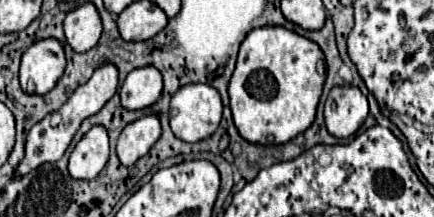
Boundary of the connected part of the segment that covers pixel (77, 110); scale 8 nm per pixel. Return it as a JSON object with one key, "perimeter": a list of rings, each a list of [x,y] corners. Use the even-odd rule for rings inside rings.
{"perimeter":[[[104,63],[104,65],[100,65],[100,67],[94,71],[94,75],[92,75],[84,85],[80,85],[80,87],[70,95],[70,99],[68,99],[58,111],[46,115],[40,123],[36,123],[36,125],[28,131],[26,155],[24,155],[22,163],[18,165],[18,175],[26,175],[28,171],[40,167],[42,163],[58,161],[58,159],[64,155],[64,151],[68,149],[68,145],[70,145],[76,129],[80,127],[80,123],[82,123],[86,117],[98,113],[98,111],[106,105],[106,101],[116,93],[116,89],[118,89],[118,69],[116,69],[116,65],[114,65],[114,63]]]}

